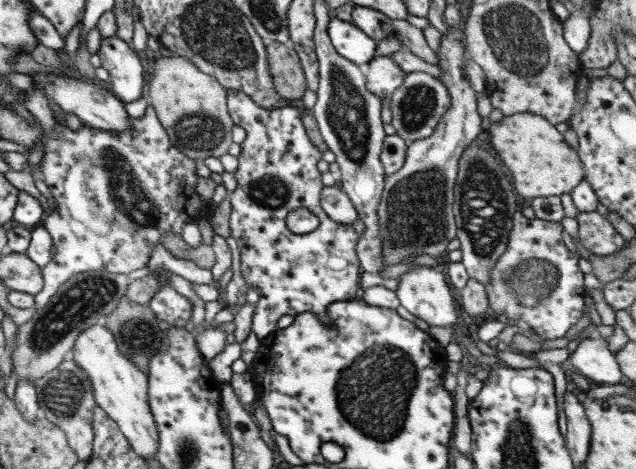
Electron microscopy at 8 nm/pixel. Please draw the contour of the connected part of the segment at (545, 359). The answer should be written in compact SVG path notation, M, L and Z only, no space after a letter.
M566 347L560 349L539 350L532 354L533 359L538 361L541 368L544 368L552 376L554 384L554 398L556 398L556 425L560 436L566 436L566 423L562 411L562 399L565 392L564 373L560 363L566 360L568 351Z

